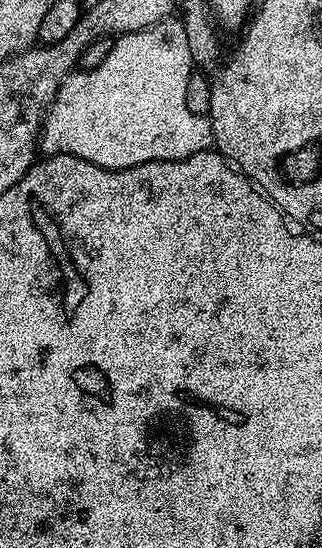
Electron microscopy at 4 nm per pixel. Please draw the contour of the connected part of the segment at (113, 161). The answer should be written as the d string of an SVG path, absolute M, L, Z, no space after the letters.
M165 20L145 30L127 35L123 39L124 46L120 46L120 44L113 45L110 56L106 56L106 60L102 60L102 64L97 66L95 70L80 68L64 79L64 83L58 88L55 100L52 101L51 108L48 109L48 115L44 118L44 128L40 132L38 146L45 155L69 154L70 156L78 156L87 162L93 162L94 165L107 170L125 170L131 166L146 164L147 162L177 162L183 158L194 156L196 154L196 134L204 134L204 150L213 149L214 144L208 141L208 132L212 129L212 119L203 114L190 112L188 107L186 84L189 76L194 73L194 63L190 52L190 44L186 40L186 28L183 21L172 21Z

